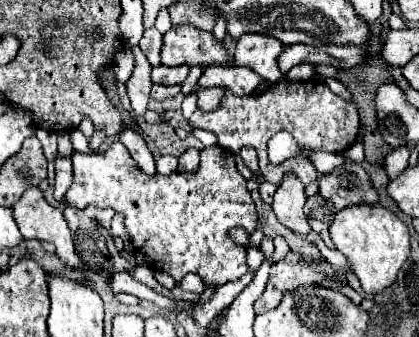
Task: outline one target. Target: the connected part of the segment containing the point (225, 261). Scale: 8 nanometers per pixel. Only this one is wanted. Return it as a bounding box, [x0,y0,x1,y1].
[65,140,257,288]

